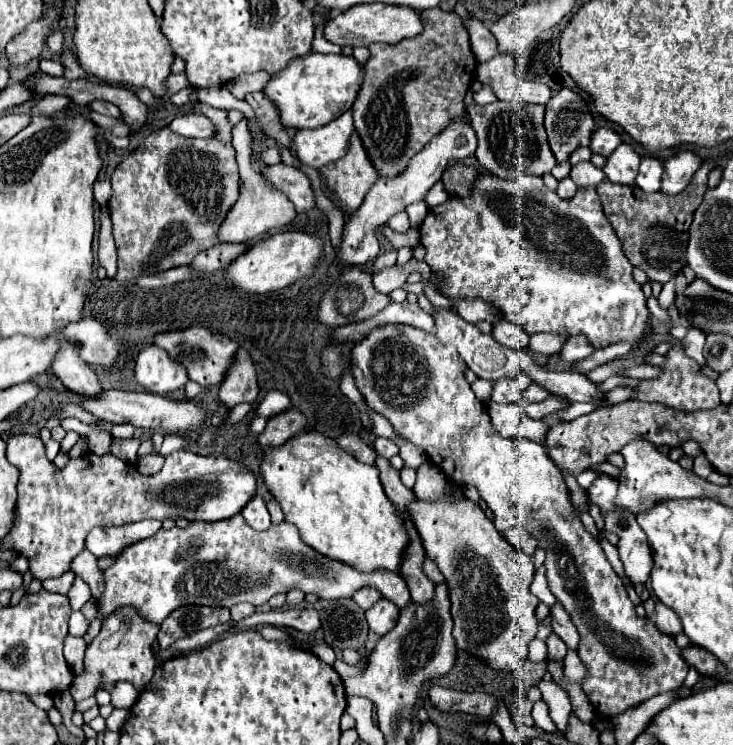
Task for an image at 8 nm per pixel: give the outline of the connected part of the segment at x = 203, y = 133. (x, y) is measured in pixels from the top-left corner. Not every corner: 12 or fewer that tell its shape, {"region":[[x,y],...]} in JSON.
{"region":[[178,116],[170,130],[190,138],[212,138],[214,126],[206,116]]}

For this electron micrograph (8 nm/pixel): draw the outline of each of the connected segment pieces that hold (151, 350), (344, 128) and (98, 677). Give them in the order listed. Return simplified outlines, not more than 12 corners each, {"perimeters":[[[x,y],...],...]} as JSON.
{"perimeters":[[[158,346],[138,354],[134,376],[154,394],[188,382],[184,366]],[[352,110],[326,126],[298,130],[296,158],[312,168],[342,158]],[[118,608],[86,650],[86,672],[70,694],[80,702],[100,684],[154,676],[158,624]]]}

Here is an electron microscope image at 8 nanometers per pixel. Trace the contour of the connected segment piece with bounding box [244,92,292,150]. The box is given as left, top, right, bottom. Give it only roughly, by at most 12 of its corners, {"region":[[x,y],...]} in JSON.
{"region":[[262,92],[246,94],[264,132],[291,150],[276,106]]}

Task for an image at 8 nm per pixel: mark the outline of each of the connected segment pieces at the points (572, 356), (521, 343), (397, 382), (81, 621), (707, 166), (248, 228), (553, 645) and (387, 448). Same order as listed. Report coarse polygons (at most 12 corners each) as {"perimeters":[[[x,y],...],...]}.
{"perimeters":[[[574,336],[562,346],[566,364],[590,356],[584,336]],[[508,320],[494,322],[492,336],[514,350],[526,350],[528,334]],[[386,324],[350,356],[360,394],[498,532],[546,550],[612,718],[688,662],[636,614],[564,476],[494,430],[458,350]],[[72,612],[68,628],[72,636],[88,632],[88,620],[82,612]],[[704,162],[678,196],[598,184],[626,258],[650,282],[686,264],[708,188]],[[246,120],[232,128],[244,188],[220,242],[250,242],[294,220],[294,204],[252,164]],[[554,632],[546,638],[548,660],[558,662],[568,652]],[[376,438],[374,450],[382,458],[392,458],[400,450],[388,438]]]}

